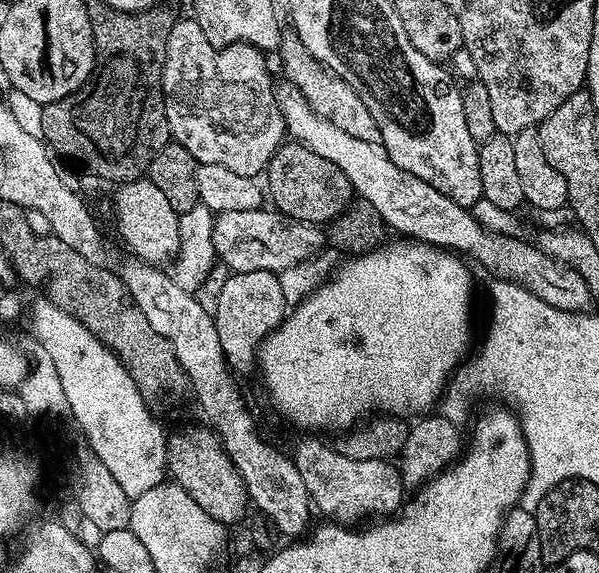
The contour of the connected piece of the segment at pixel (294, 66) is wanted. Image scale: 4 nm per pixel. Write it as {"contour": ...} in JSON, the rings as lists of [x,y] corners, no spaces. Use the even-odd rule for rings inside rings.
{"contour":[[[283,35],[276,56],[282,59],[282,72],[286,75],[283,76],[285,83],[296,86],[296,90],[305,98],[308,106],[316,114],[320,114],[320,118],[328,118],[328,122],[332,122],[336,130],[344,130],[344,134],[352,134],[352,138],[361,138],[363,142],[373,144],[382,143],[380,126],[376,126],[376,118],[368,114],[368,106],[360,102],[356,90],[352,90],[352,86],[348,86],[339,76],[335,76],[319,60],[312,58],[312,54],[308,54],[304,42],[300,42],[298,36]]]}

